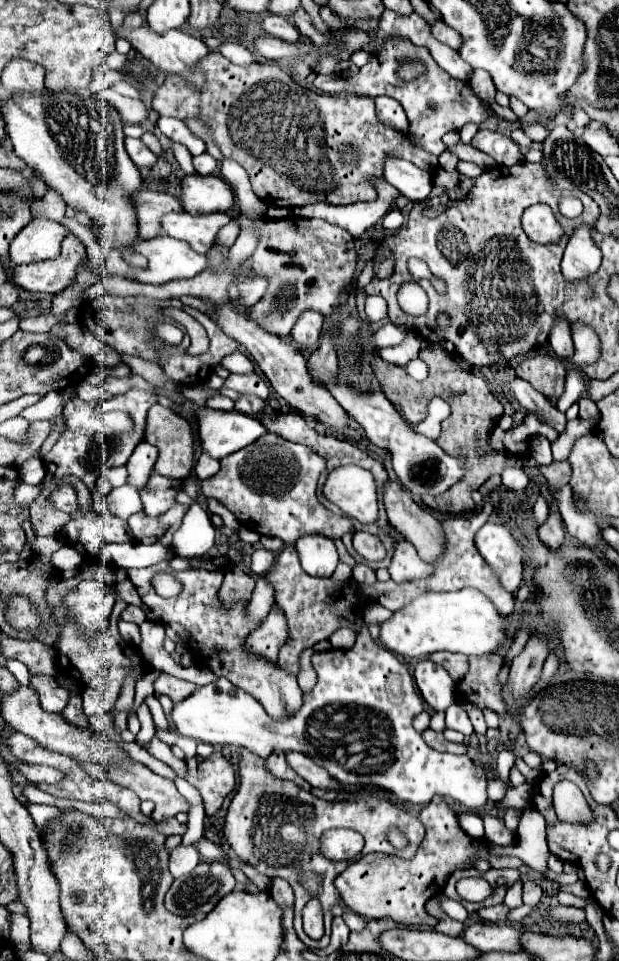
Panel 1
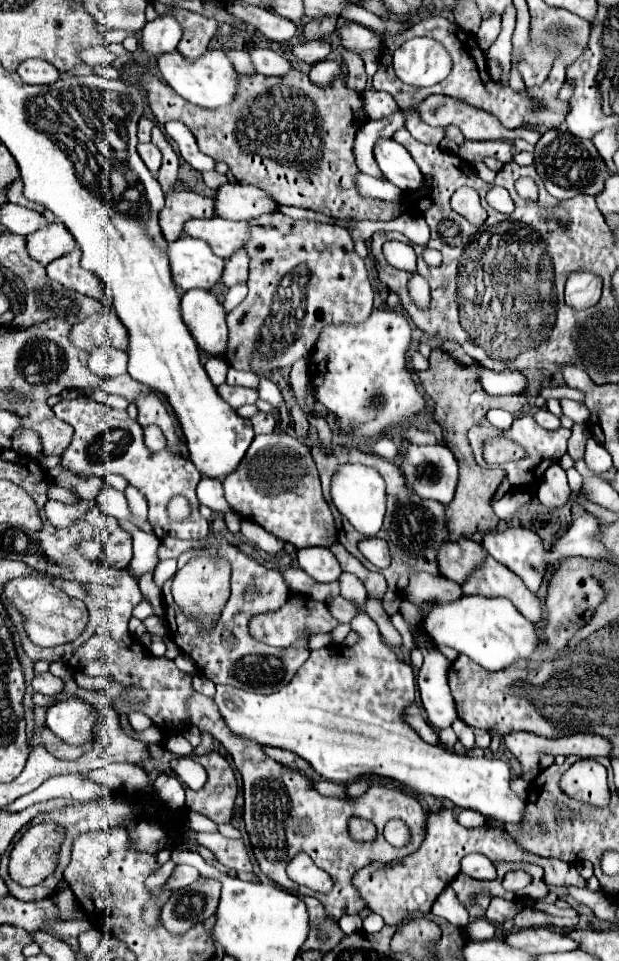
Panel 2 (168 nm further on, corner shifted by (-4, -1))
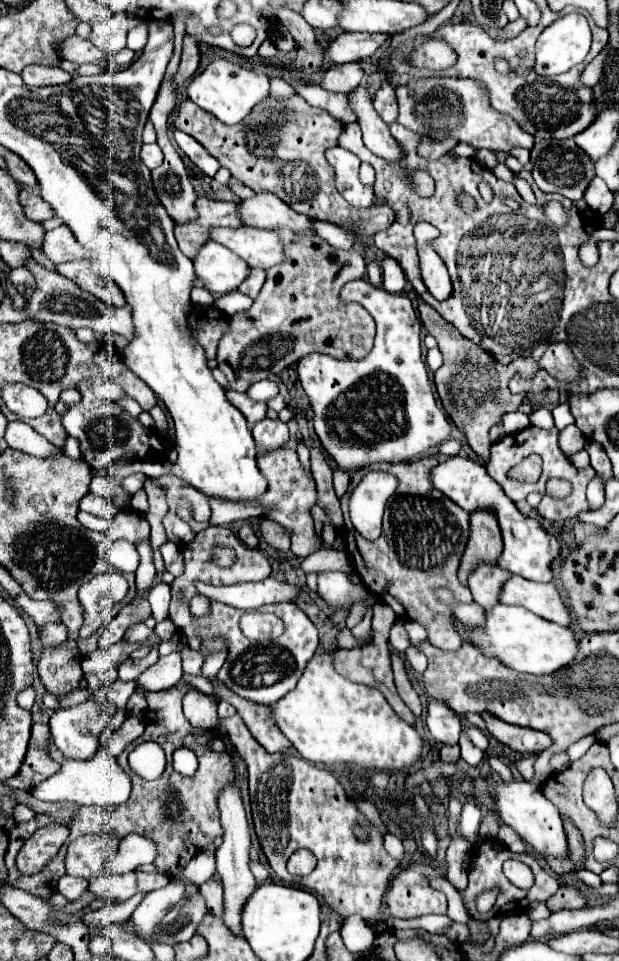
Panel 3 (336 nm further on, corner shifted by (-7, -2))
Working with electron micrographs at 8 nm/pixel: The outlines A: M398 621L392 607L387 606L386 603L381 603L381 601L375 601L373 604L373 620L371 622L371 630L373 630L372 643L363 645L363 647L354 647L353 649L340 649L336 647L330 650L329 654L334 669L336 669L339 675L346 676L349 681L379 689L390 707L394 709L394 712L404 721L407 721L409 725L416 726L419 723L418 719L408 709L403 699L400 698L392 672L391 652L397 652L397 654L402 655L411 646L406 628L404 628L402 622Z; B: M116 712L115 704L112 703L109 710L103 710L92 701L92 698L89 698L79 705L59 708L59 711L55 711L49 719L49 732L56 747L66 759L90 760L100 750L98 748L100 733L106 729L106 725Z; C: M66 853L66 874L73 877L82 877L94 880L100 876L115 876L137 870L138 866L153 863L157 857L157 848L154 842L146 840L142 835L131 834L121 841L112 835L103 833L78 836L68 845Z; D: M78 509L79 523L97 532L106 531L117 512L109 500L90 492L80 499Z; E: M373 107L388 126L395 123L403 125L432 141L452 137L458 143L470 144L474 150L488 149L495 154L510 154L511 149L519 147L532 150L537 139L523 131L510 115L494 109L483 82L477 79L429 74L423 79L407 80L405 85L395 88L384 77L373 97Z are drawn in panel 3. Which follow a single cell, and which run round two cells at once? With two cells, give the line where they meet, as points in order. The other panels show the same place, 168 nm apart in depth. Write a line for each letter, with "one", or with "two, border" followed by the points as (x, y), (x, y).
A: two, border (398, 622), (395, 622), (390, 627), (388, 635), (388, 645), (392, 650)
B: one
C: two, border (120, 841), (115, 853), (104, 864), (103, 875)
D: two, border (79, 511), (86, 511), (110, 520)
E: two, border (395, 88), (394, 94), (398, 108), (396, 122)

